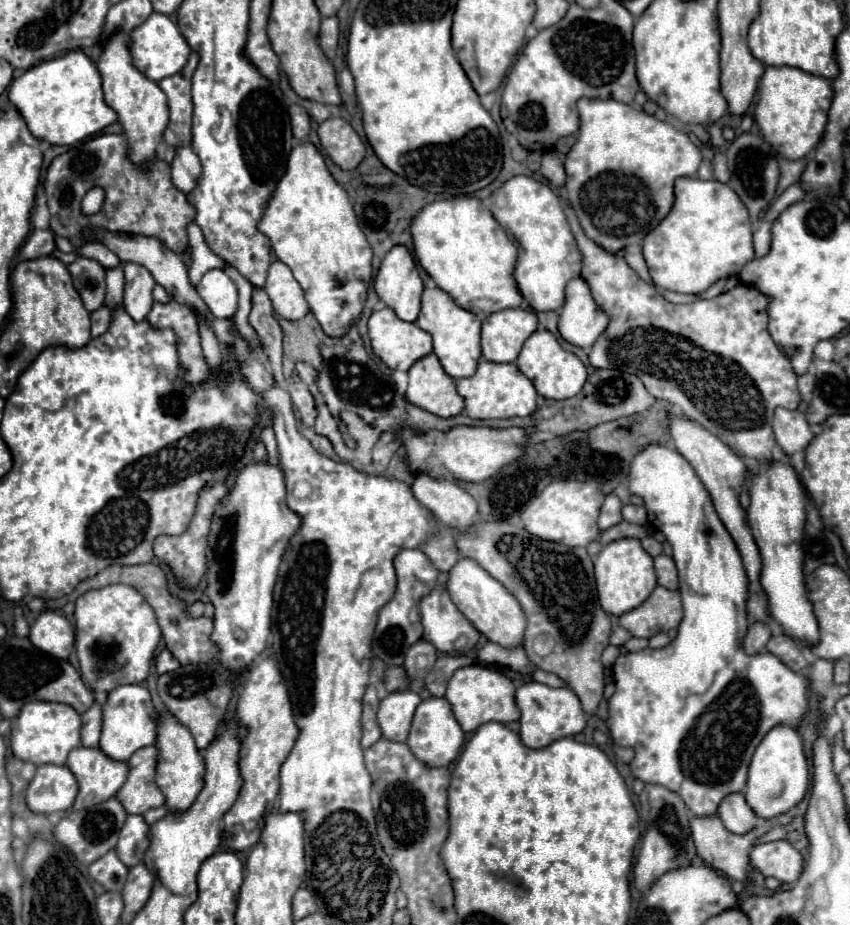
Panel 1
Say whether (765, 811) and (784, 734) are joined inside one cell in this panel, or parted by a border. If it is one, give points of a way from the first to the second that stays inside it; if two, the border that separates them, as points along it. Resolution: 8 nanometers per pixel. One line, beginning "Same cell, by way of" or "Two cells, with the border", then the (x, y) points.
Same cell, by way of (772, 774)

